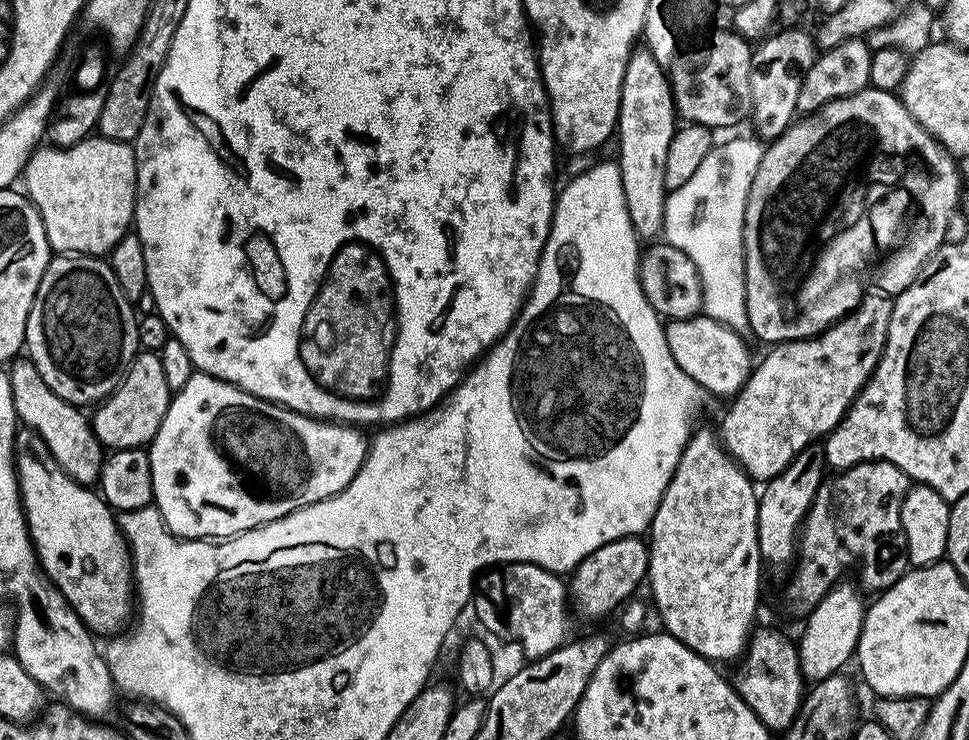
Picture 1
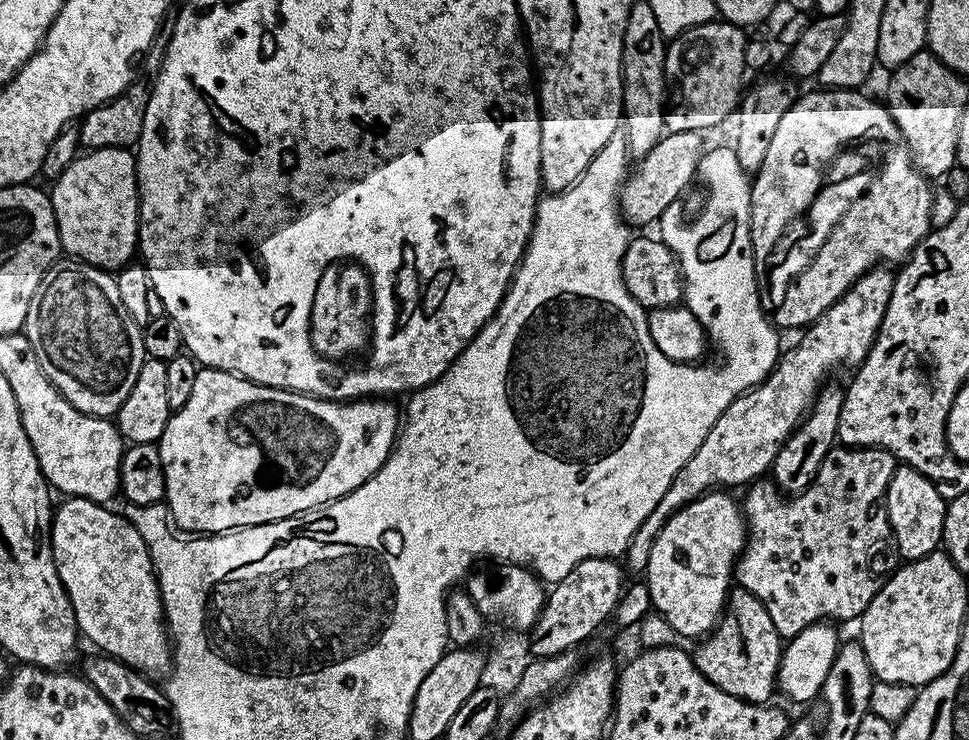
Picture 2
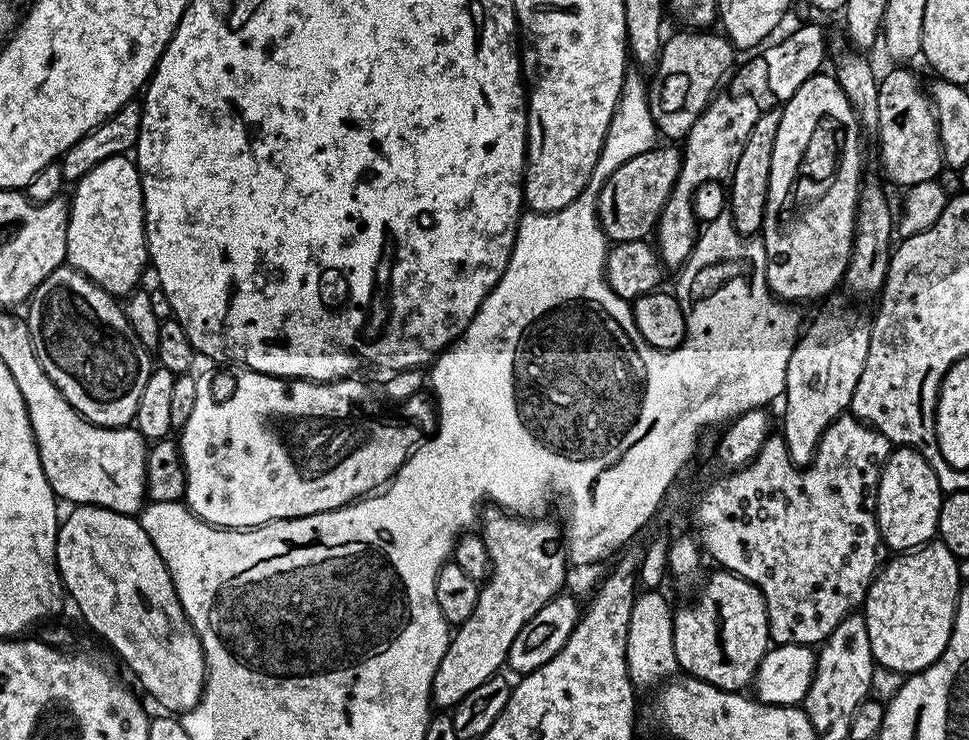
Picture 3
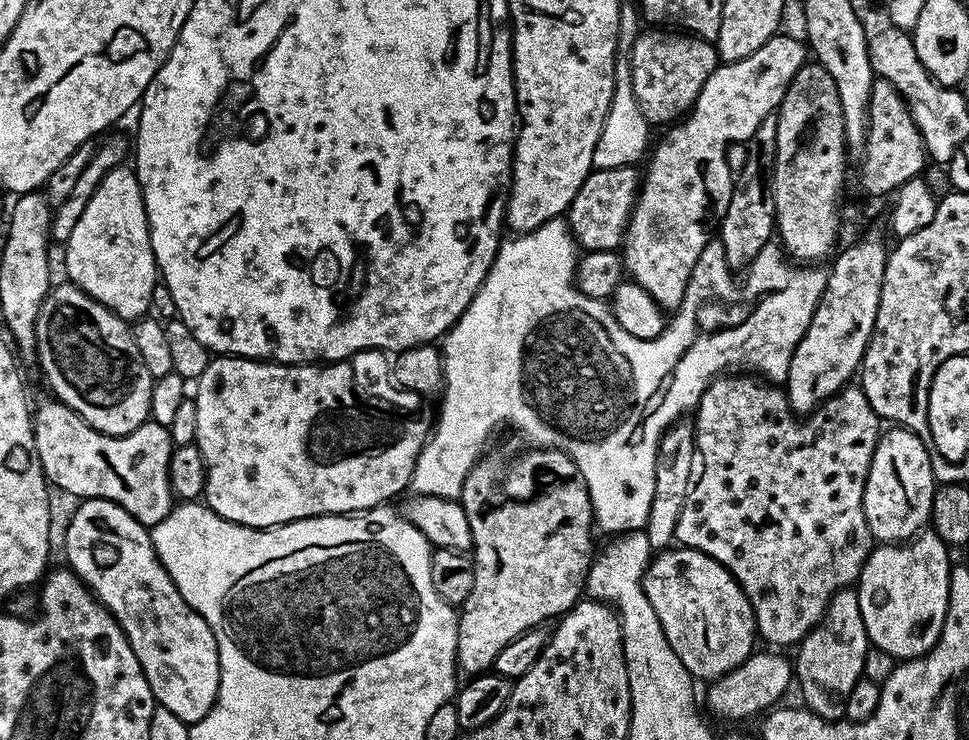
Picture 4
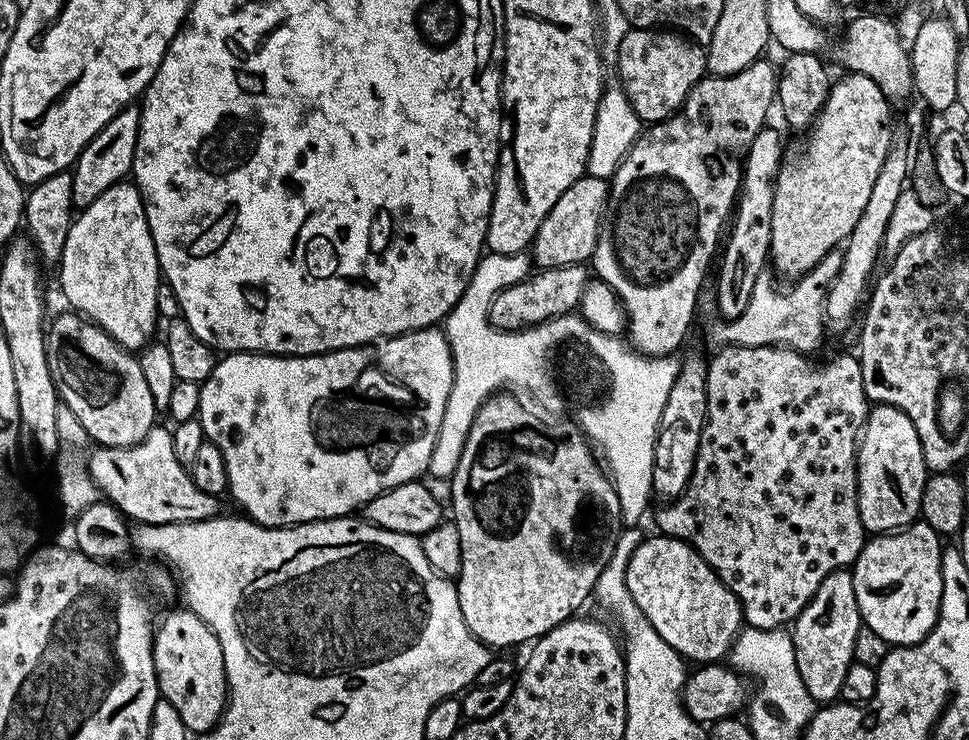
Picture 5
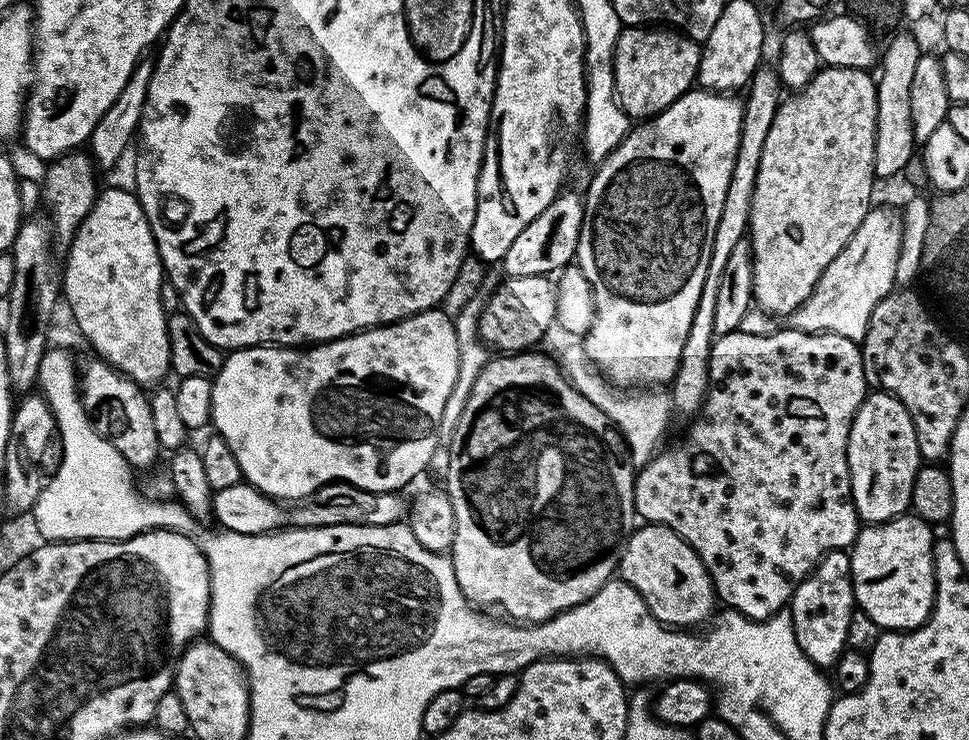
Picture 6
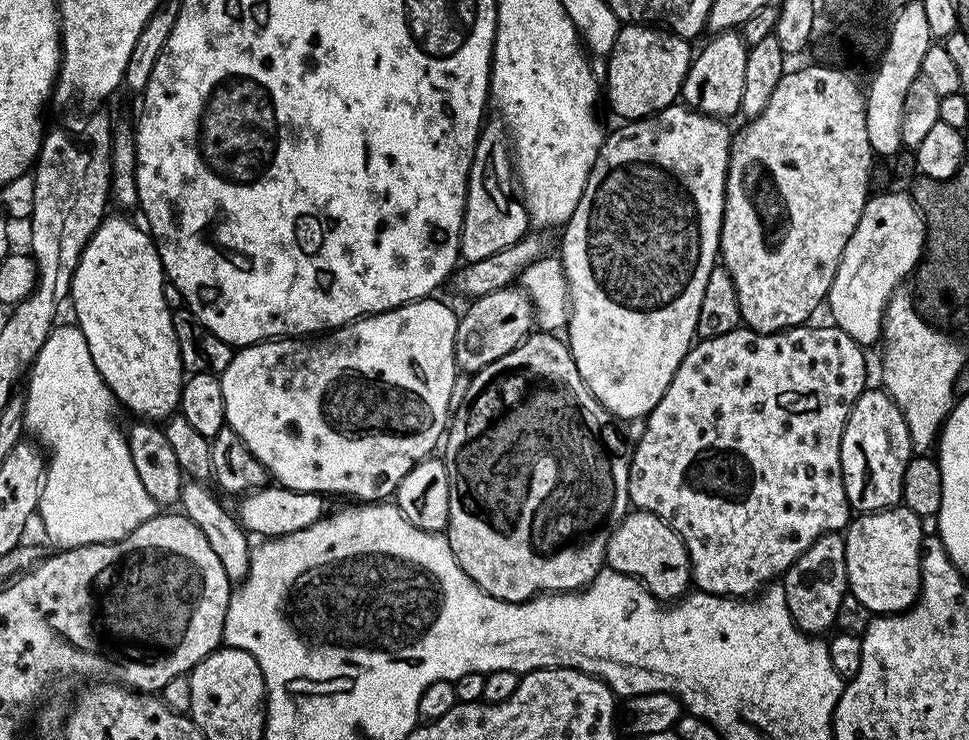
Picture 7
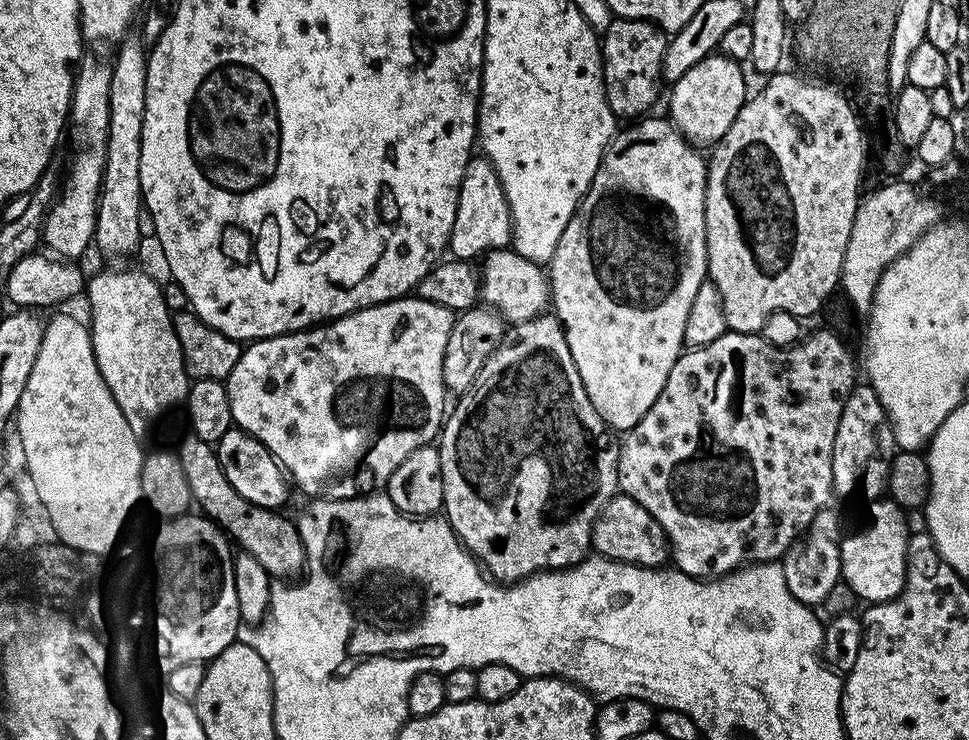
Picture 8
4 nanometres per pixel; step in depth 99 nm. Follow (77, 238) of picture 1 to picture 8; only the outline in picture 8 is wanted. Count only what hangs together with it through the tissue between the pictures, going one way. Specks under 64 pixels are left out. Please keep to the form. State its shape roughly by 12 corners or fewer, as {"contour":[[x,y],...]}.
{"contour":[[112,266],[86,284],[98,370],[140,430],[190,377],[161,285]]}

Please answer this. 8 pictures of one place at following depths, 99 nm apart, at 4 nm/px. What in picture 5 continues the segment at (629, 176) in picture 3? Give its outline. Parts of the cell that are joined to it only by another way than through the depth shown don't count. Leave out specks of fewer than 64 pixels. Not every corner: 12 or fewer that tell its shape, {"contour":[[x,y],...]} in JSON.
{"contour":[[608,180],[572,183],[530,249],[541,269],[591,261]]}

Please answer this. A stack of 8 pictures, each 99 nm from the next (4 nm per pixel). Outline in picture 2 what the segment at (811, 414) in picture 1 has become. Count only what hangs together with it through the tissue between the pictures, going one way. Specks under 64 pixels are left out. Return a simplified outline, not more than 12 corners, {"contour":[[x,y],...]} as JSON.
{"contour":[[860,275],[730,402],[626,553],[647,569],[682,506],[771,469],[824,379],[865,360],[894,276]]}

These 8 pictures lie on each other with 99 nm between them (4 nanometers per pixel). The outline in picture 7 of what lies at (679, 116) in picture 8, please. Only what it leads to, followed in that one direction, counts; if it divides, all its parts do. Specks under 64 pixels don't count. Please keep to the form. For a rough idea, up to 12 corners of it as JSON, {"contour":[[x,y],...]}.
{"contour":[[739,31],[695,53],[683,103],[729,118],[742,106],[749,46]]}

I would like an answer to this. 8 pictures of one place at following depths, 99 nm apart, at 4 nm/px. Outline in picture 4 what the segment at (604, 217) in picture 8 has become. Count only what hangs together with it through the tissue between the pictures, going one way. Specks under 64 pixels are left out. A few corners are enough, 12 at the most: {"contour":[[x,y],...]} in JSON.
{"contour":[[770,37],[717,66],[647,157],[627,275],[679,309],[751,140],[809,59]]}

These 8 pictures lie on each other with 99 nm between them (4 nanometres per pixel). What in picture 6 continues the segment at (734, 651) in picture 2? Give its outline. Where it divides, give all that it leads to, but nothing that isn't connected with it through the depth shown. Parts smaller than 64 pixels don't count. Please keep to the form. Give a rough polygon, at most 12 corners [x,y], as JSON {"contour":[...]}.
{"contour":[[641,523],[618,576],[658,623],[703,625],[718,604],[702,558]]}

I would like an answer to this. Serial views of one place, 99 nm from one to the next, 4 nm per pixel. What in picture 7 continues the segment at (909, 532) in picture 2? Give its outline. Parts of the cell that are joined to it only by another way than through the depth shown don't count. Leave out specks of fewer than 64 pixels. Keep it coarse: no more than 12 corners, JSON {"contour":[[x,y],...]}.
{"contour":[[869,387],[840,447],[849,509],[901,503],[914,455],[906,418]]}

